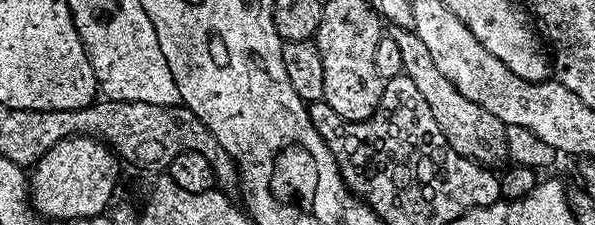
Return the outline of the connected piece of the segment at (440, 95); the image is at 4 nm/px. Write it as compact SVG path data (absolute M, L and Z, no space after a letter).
M390 27L387 35L395 38L395 43L399 46L400 54L403 57L403 74L415 82L415 87L419 89L419 94L423 94L423 102L427 102L427 107L431 110L431 118L435 118L435 123L439 125L439 130L443 130L443 138L459 154L468 160L474 160L477 164L486 166L497 166L493 164L506 163L508 157L506 125L495 114L483 110L479 102L471 102L471 98L463 98L443 78L442 72L436 68L435 62L431 62L431 53L427 51L427 46L408 28Z

